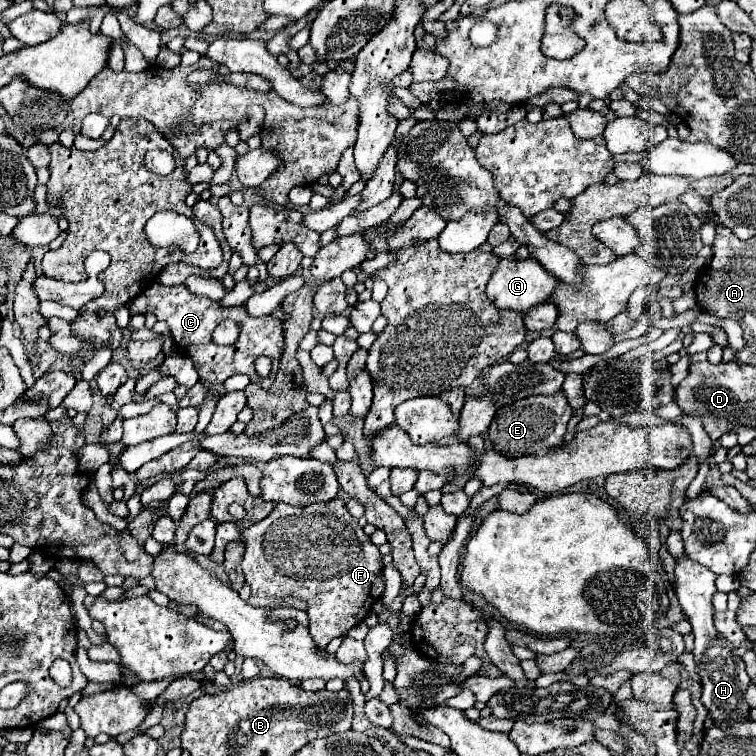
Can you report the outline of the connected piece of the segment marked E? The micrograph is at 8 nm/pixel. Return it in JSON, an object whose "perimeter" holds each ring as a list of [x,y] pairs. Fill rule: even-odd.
{"perimeter":[[[558,392],[558,396],[530,396],[526,400],[516,400],[510,406],[502,406],[488,428],[492,450],[506,458],[518,458],[526,454],[538,454],[544,448],[556,448],[564,442],[570,416],[572,408],[562,392]]]}

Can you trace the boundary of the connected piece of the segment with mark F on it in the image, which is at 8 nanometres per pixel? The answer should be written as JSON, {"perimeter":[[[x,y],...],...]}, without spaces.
{"perimeter":[[[334,498],[330,502],[318,502],[318,504],[308,504],[308,506],[290,506],[290,504],[276,504],[276,508],[272,510],[272,514],[248,528],[240,528],[242,532],[242,538],[244,538],[244,544],[246,544],[246,554],[244,554],[244,560],[242,560],[242,570],[244,570],[244,576],[246,576],[246,582],[248,586],[252,588],[252,596],[248,600],[248,604],[252,606],[270,606],[270,608],[286,608],[286,600],[288,598],[300,598],[306,602],[306,614],[308,614],[308,628],[310,628],[310,636],[314,638],[316,642],[316,648],[326,648],[328,642],[336,636],[342,636],[346,634],[352,626],[360,624],[372,610],[372,604],[382,596],[382,590],[384,590],[384,578],[382,578],[382,564],[380,564],[380,550],[378,546],[372,544],[370,536],[364,534],[364,530],[360,528],[358,520],[354,516],[350,516],[348,508],[346,508],[346,502],[340,500],[340,498]]]}

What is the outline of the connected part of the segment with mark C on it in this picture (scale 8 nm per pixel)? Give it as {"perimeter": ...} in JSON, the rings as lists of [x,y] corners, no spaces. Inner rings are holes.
{"perimeter":[[[152,284],[146,292],[144,292],[148,306],[146,306],[146,314],[154,314],[156,320],[164,320],[170,326],[170,334],[176,340],[180,350],[186,350],[186,354],[194,360],[200,380],[206,384],[222,384],[224,378],[230,378],[234,374],[246,374],[250,376],[252,382],[258,382],[260,388],[270,388],[274,384],[274,376],[278,372],[278,364],[280,364],[280,356],[282,356],[282,348],[284,348],[284,336],[282,336],[282,322],[274,316],[266,316],[266,318],[250,318],[246,316],[244,306],[232,306],[232,308],[220,308],[218,302],[212,302],[208,298],[200,298],[194,296],[186,286],[162,286],[162,284]],[[222,320],[236,320],[240,324],[240,336],[234,344],[230,346],[218,346],[214,344],[212,332],[216,328],[216,324],[220,324]],[[256,356],[270,356],[274,360],[272,366],[272,374],[262,380],[256,376],[254,372],[254,358]]]}

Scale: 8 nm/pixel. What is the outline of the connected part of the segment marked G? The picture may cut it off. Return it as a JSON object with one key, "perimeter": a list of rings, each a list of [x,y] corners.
{"perimeter":[[[502,258],[498,268],[494,270],[494,276],[490,276],[488,280],[486,294],[496,308],[512,310],[524,316],[530,308],[538,304],[546,304],[552,298],[556,286],[558,286],[558,280],[554,280],[554,276],[550,276],[534,258],[526,258],[526,260]]]}

